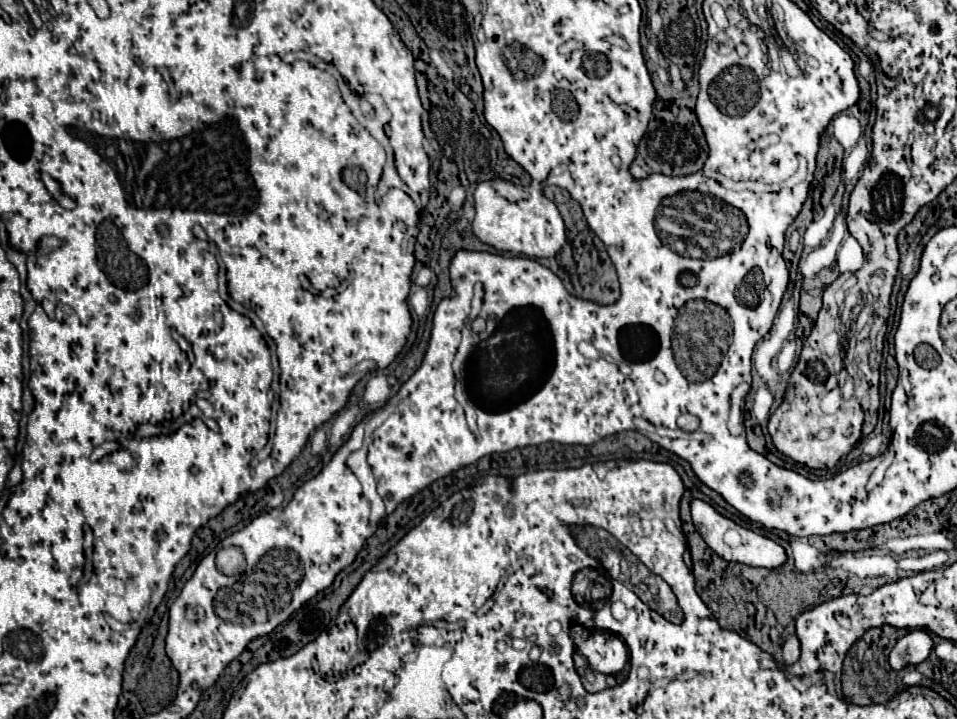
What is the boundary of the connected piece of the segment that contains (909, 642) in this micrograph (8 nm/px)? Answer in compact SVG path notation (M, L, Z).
M920 629L910 631L908 635L904 635L894 645L894 649L890 651L888 661L890 661L892 669L896 669L896 671L900 671L908 665L918 665L918 663L928 659L928 655L932 651L932 645L934 643L932 643L932 639L926 631L920 631Z

